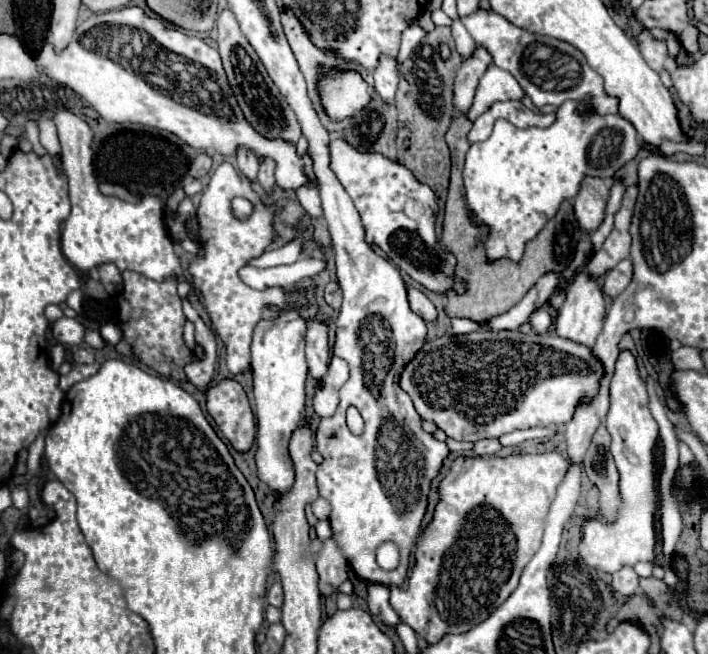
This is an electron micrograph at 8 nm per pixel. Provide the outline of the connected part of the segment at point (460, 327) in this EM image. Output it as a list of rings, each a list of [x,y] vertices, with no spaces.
[[[451,319],[451,327],[455,335],[467,335],[481,329],[481,325],[473,325],[473,321],[461,321],[461,319]]]

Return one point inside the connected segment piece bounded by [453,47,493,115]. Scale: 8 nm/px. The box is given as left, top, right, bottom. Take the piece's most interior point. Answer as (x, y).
(466, 81)

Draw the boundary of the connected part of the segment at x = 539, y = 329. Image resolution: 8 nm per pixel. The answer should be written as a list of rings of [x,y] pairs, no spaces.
[[[543,307],[535,309],[535,311],[531,313],[531,317],[529,317],[529,325],[531,325],[531,329],[533,329],[537,335],[545,335],[545,333],[549,331],[551,323],[553,323],[553,317],[551,317],[551,313],[549,313],[547,309],[543,309]]]

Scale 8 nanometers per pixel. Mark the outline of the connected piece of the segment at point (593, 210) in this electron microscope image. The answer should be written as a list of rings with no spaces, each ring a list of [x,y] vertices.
[[[585,177],[585,181],[581,181],[581,189],[573,199],[573,211],[577,223],[583,227],[585,233],[593,233],[601,225],[607,199],[609,189],[603,179]]]

